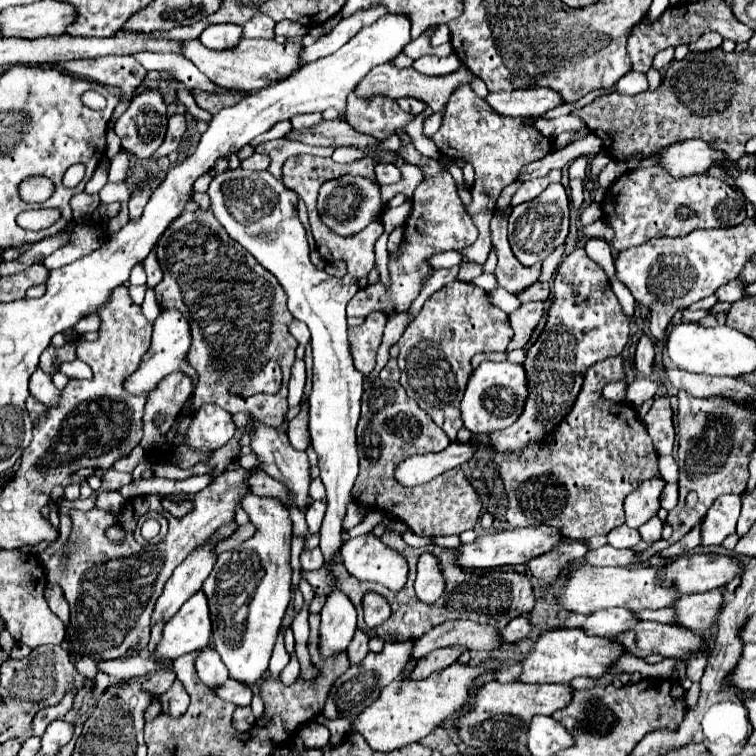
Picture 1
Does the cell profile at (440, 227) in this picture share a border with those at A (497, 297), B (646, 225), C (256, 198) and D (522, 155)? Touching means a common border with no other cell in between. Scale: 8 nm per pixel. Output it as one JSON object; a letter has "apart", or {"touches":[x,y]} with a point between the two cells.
{"A":"apart","B":"apart","C":{"touches":[348,302]},"D":{"touches":[474,225]}}

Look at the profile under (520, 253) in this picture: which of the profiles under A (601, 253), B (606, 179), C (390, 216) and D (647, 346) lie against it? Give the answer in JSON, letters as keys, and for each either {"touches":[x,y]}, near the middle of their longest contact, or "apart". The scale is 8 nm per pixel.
{"A":"apart","B":"apart","C":"apart","D":"apart"}

